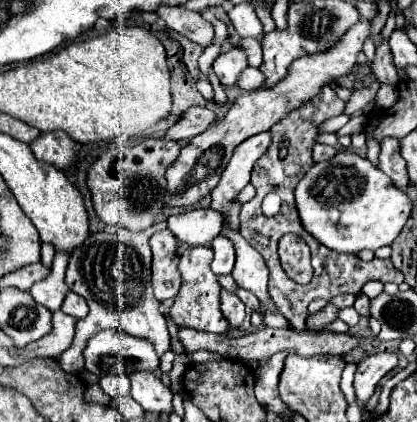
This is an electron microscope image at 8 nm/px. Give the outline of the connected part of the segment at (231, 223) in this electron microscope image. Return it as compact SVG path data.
M257 133L243 141L241 145L235 147L233 157L229 165L225 167L221 181L217 187L211 191L211 209L219 211L223 217L223 227L225 229L235 229L239 231L239 209L243 207L239 201L235 201L235 195L249 185L249 173L255 165L255 161L267 151L271 143L271 133Z

